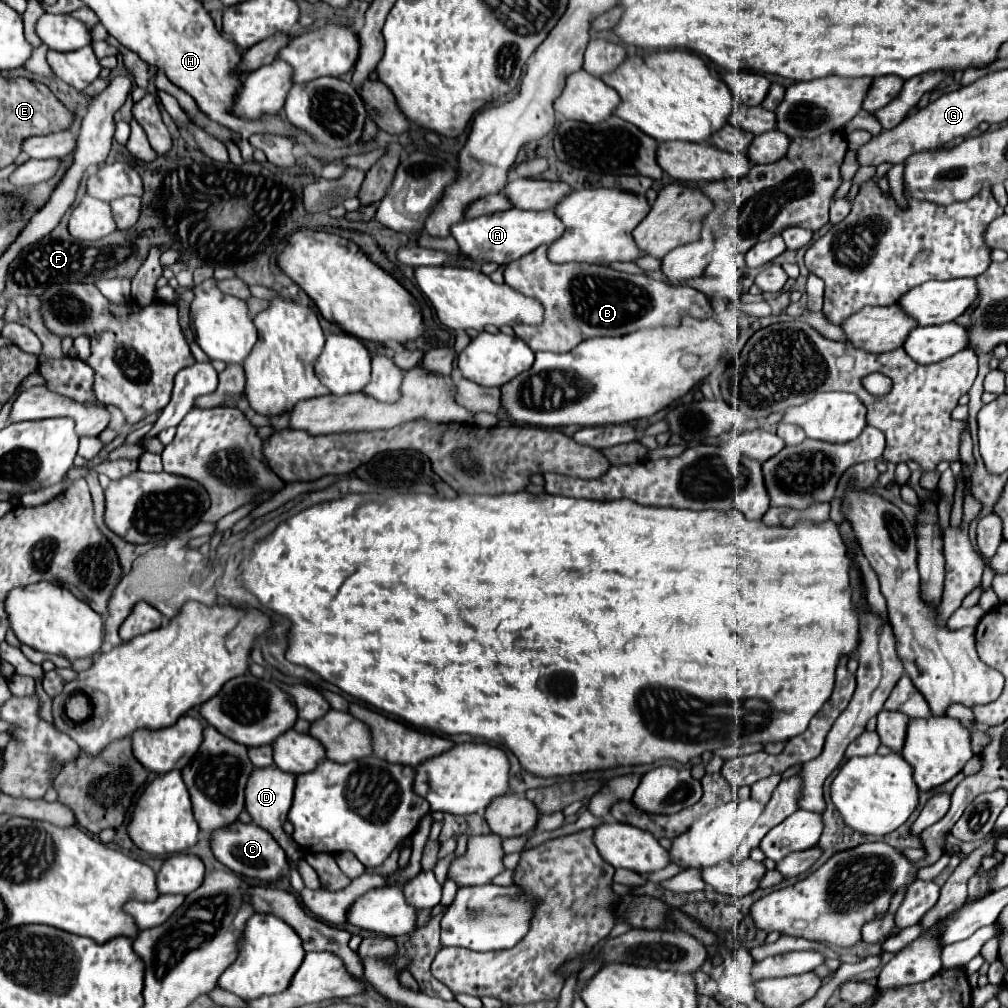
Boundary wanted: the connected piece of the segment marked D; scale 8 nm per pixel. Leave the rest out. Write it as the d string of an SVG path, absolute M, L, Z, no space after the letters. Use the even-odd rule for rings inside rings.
M266 767L266 769L256 769L250 773L250 779L246 783L246 811L252 817L252 823L256 823L258 827L262 827L264 831L268 831L276 843L286 851L286 855L296 863L302 857L300 847L292 841L292 837L288 837L282 831L282 823L286 821L286 815L290 811L292 805L292 795L294 795L294 783L296 777L290 773L280 771L278 767Z

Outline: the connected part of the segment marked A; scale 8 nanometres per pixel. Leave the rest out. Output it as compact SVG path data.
M508 209L502 213L492 213L492 215L484 215L478 219L464 219L460 223L456 223L450 233L456 239L460 251L456 255L456 263L464 261L466 255L472 261L478 263L498 263L498 265L506 265L512 263L514 259L520 259L522 255L534 251L540 245L550 245L554 243L558 237L562 237L564 233L564 223L552 213L552 211L524 211L524 209Z

